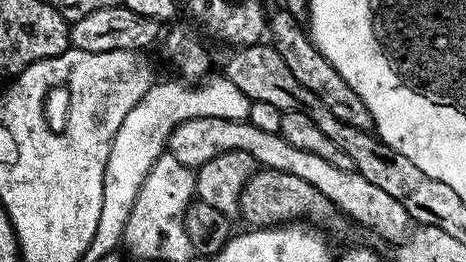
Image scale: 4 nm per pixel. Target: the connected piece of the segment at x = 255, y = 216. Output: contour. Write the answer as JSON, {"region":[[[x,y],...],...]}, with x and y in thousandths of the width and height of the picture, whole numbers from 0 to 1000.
{"region":[[[564,637],[552,641],[528,714],[519,714],[511,828],[541,874],[579,874],[620,851],[659,851],[670,866],[697,859],[704,874],[721,874],[734,847],[730,802],[700,760],[700,744],[691,744],[691,729],[682,729],[682,714],[665,714],[665,698],[639,683],[639,668]]]}

